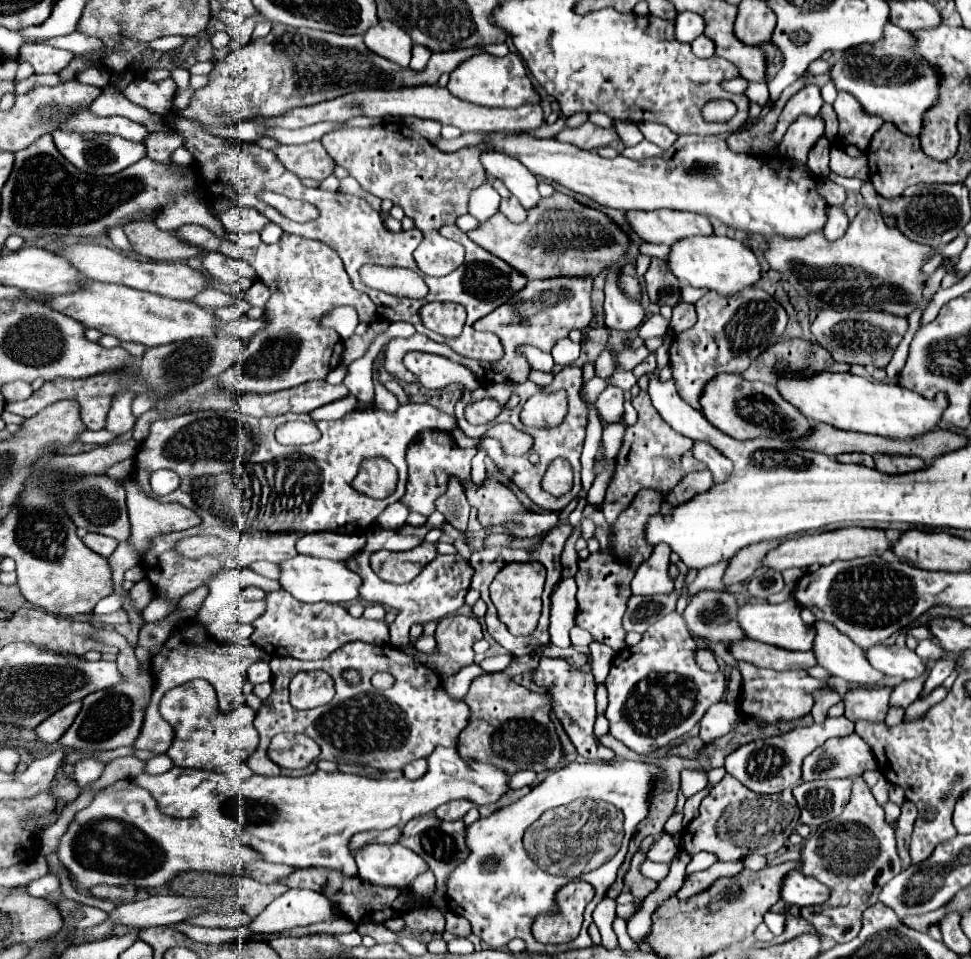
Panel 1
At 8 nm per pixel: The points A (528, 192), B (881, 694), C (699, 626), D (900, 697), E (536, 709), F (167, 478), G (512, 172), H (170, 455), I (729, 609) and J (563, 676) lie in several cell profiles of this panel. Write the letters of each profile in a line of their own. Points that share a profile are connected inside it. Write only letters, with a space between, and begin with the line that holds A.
A G
B
C I
D
E
F
H
J

